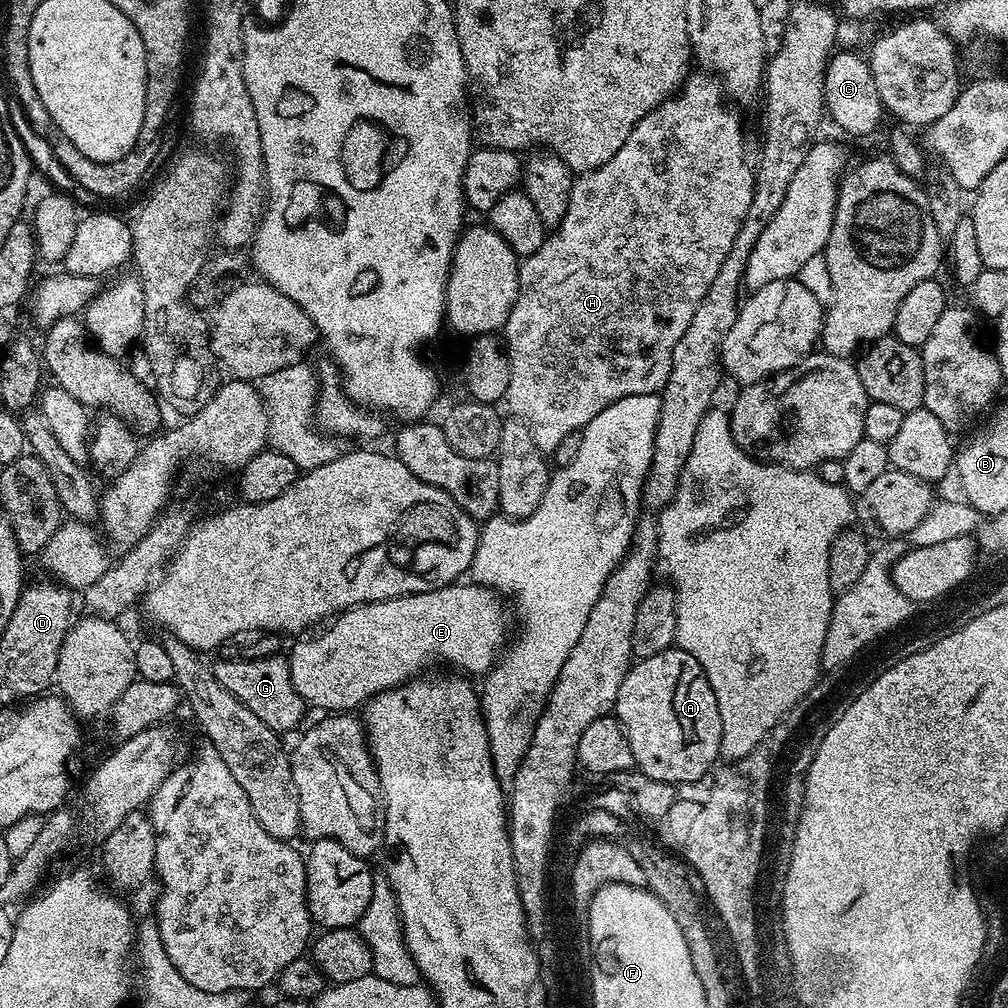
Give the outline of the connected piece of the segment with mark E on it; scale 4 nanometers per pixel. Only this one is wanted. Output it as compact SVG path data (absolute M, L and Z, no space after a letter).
M464 583L448 584L432 592L417 592L414 596L397 596L394 600L357 604L347 612L339 613L327 625L329 628L325 632L309 640L298 641L292 653L287 653L294 690L298 690L305 705L325 708L323 711L328 714L348 714L367 704L378 693L397 688L399 684L407 684L409 680L419 677L423 673L420 671L431 664L453 664L456 667L453 669L464 674L487 674L506 644L504 635L508 632L508 620L504 617L505 601L483 584Z

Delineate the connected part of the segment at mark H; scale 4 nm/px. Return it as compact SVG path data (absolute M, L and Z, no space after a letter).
M704 70L693 71L681 84L680 90L664 100L634 130L630 130L630 138L622 142L622 150L610 158L598 170L577 175L570 190L570 206L566 206L566 218L557 228L545 235L542 246L534 250L534 254L523 257L520 264L520 281L514 306L510 310L510 318L502 329L502 343L508 354L510 366L510 386L506 397L506 405L513 417L524 423L530 430L530 438L539 452L551 454L566 438L566 434L580 432L606 406L618 402L627 396L659 393L670 378L674 346L678 346L678 338L686 334L686 326L694 319L694 310L698 310L698 302L706 298L706 290L714 286L714 278L722 267L722 260L730 254L730 246L734 246L734 238L738 238L738 230L750 210L750 200L754 198L756 182L756 165L754 156L748 153L748 140L744 137L744 124L736 112L731 112L726 105L724 89L719 79Z

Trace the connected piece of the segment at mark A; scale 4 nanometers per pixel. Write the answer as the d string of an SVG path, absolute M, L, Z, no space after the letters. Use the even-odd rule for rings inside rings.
M673 646L653 656L637 659L628 669L622 690L618 690L614 715L630 742L633 765L658 782L673 786L692 784L704 775L707 777L713 771L712 763L721 759L722 714L718 714L714 690L710 690L702 666L698 666L698 662L681 648Z

